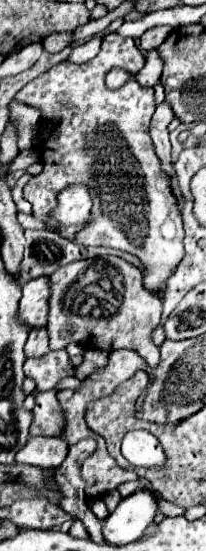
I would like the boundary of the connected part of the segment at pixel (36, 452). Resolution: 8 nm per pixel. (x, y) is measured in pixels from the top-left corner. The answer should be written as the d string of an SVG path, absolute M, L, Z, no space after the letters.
M30 437L28 443L16 453L18 463L36 465L36 467L60 467L68 455L68 445L62 437Z

